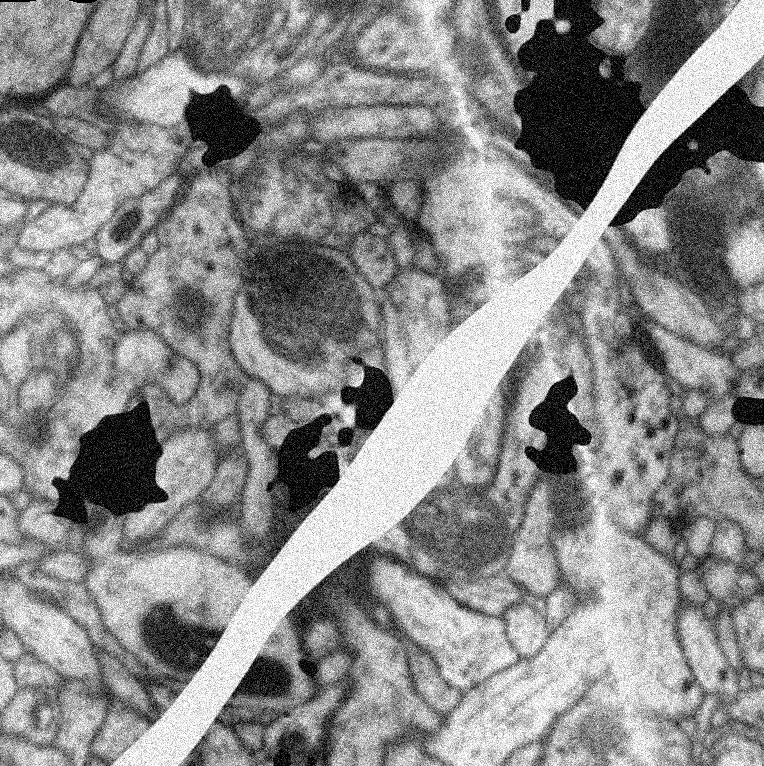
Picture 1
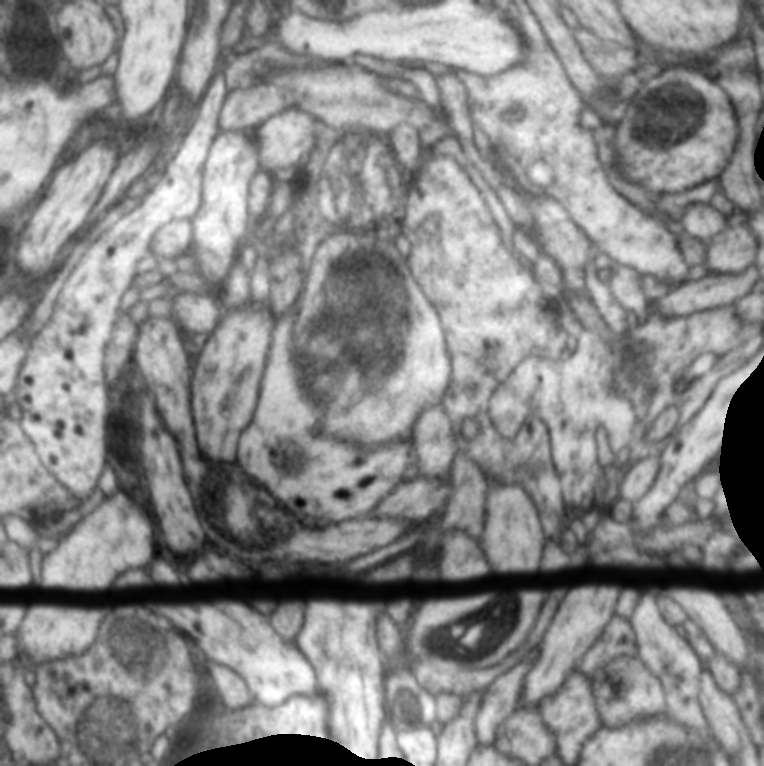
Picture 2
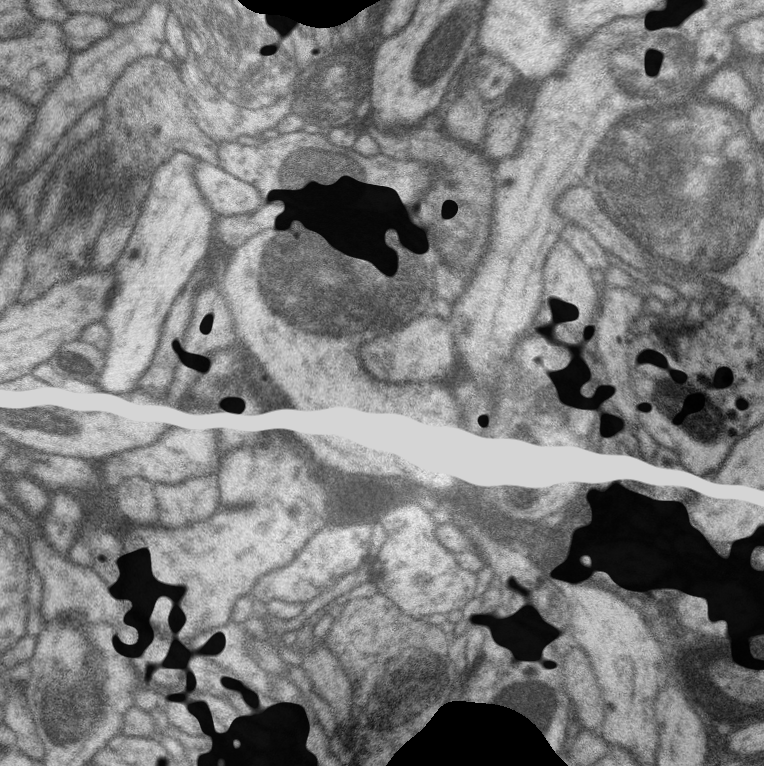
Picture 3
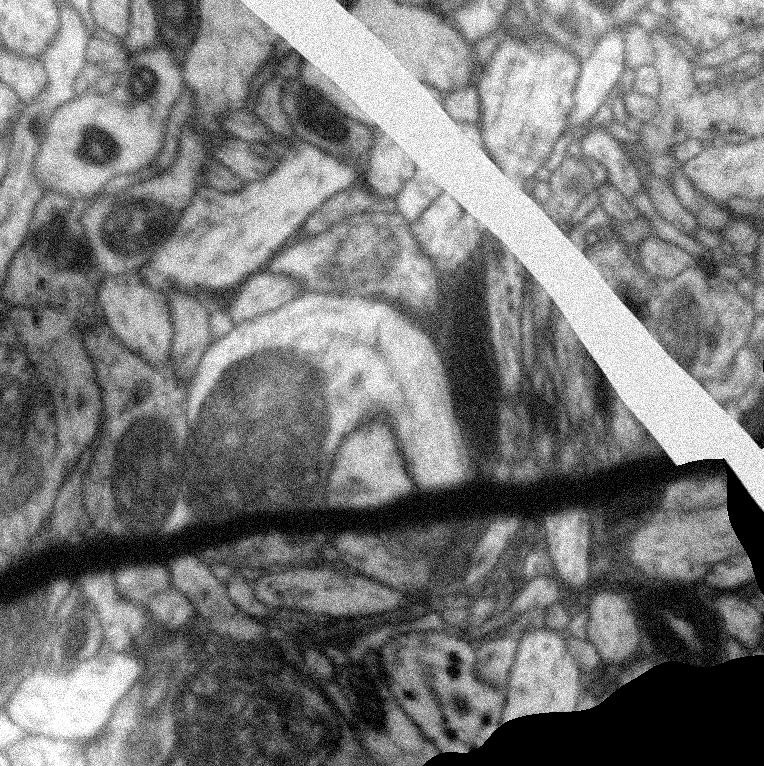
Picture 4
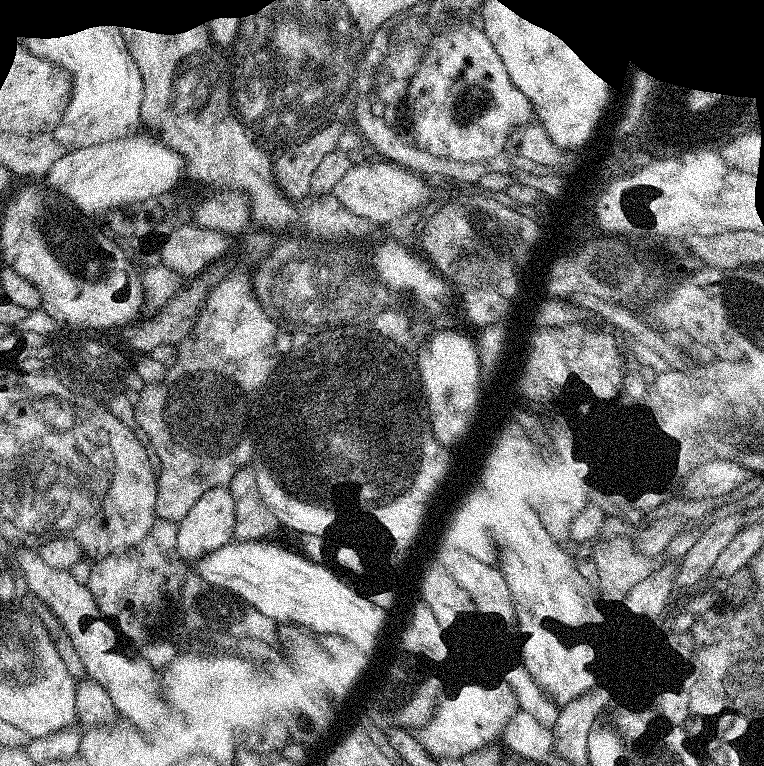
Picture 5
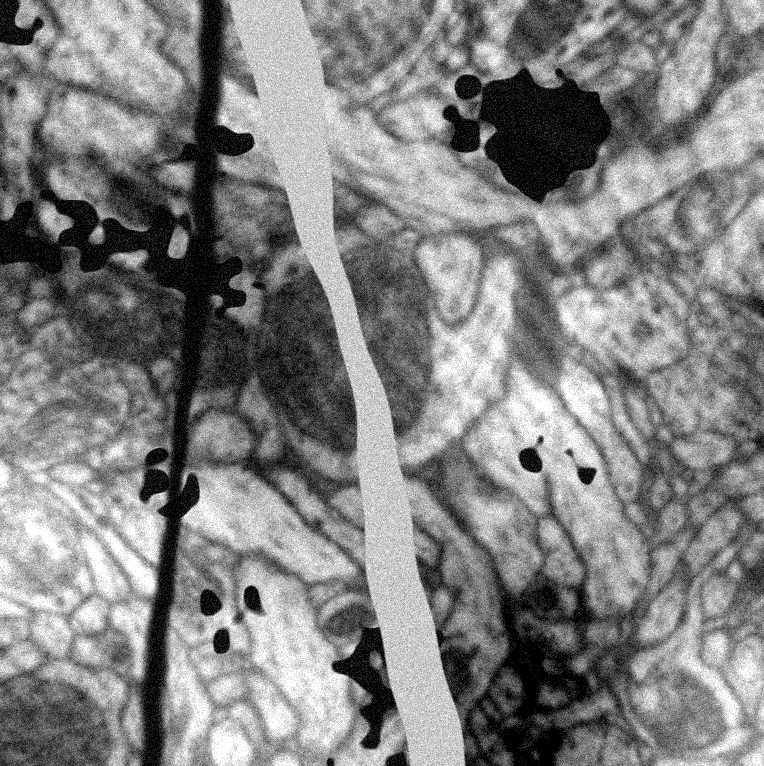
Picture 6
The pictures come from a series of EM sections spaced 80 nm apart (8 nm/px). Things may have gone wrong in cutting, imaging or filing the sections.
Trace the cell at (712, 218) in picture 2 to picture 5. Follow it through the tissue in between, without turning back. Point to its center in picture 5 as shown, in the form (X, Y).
(22, 293)

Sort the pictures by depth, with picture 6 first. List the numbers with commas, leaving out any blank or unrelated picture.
6, 3, 5, 4, 1, 2

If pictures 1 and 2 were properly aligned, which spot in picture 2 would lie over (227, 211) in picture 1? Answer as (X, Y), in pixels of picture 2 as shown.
(419, 188)

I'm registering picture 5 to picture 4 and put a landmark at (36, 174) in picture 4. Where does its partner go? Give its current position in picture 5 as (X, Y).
(145, 682)

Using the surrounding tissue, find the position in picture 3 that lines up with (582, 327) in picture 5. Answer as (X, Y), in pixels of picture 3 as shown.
(463, 583)

